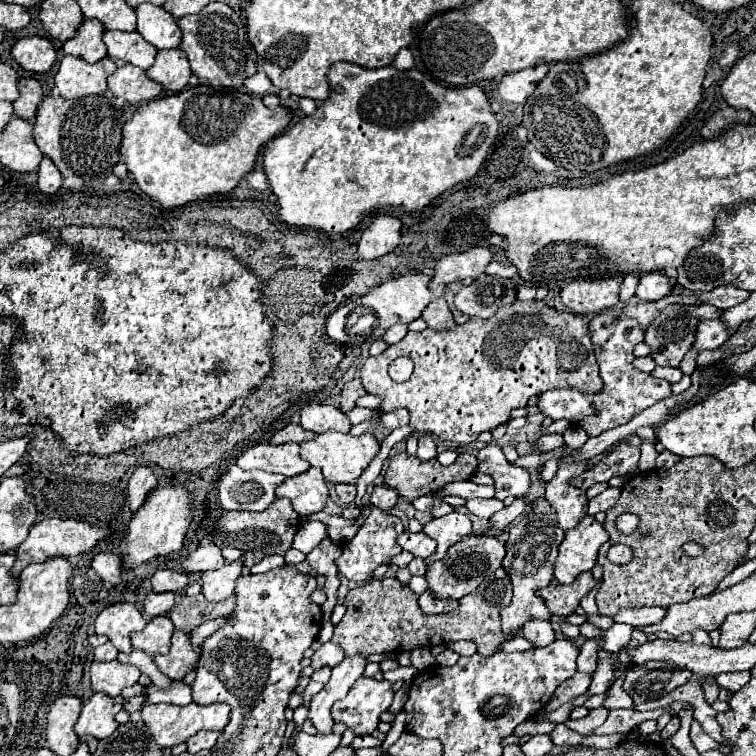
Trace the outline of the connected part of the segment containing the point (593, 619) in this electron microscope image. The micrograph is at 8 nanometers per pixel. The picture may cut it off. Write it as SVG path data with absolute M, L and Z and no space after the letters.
M588 615L586 621L592 623L594 627L598 627L598 629L602 629L602 631L606 631L606 629L610 629L614 625L612 617L604 617L604 615Z

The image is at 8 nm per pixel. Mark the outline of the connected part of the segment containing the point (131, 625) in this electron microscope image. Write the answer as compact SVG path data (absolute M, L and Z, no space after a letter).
M114 603L96 617L96 633L106 635L118 651L130 653L130 633L146 627L144 615L132 603Z

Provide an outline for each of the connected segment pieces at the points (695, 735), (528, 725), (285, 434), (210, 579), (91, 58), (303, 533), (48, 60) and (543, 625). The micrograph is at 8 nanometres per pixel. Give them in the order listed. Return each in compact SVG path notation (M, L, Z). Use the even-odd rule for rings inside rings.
M692 721L690 737L692 737L692 741L694 741L694 745L696 745L696 749L698 749L700 753L704 753L704 751L708 751L708 749L714 747L714 739L708 737L708 735L702 731L702 727L700 727L698 721Z
M534 720L524 721L516 727L513 735L522 737L525 735L534 736L536 734L549 734L557 724L550 722L535 722Z
M286 425L284 429L276 431L272 437L270 437L270 445L282 445L282 443L302 443L302 441L310 441L314 439L316 433L310 433L306 429L302 429L300 425Z
M232 561L220 567L218 571L206 571L200 575L202 583L202 595L208 601L222 601L234 593L236 579L240 577L242 571L242 561Z
M86 19L76 29L76 35L62 45L62 51L84 59L86 63L96 63L106 57L106 45L102 43L104 27L96 19Z
M306 521L294 535L292 547L302 553L310 553L324 537L326 537L326 527L320 521Z
M22 37L10 49L12 59L30 73L46 73L56 63L56 51L46 37Z
M530 619L526 625L522 625L522 635L532 641L536 647L546 647L554 641L554 631L550 627L550 621L542 619Z

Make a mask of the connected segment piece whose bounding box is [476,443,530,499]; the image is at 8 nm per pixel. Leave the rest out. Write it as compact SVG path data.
M488 443L478 451L478 471L494 479L496 499L506 499L508 495L520 497L530 489L530 475L522 467L514 467L506 461L502 449L494 443Z

